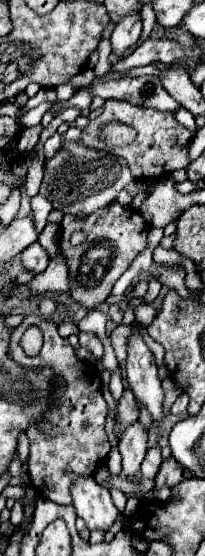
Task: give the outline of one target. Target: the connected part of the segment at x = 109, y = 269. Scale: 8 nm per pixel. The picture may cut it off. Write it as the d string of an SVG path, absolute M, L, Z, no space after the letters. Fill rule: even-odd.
M118 201L90 213L86 219L80 217L64 217L62 219L62 235L60 235L60 249L68 259L70 267L70 295L74 301L82 303L86 309L104 303L110 295L114 281L130 267L130 263L146 249L148 243L148 223L142 219L138 211L130 211L122 207ZM76 231L86 233L86 241L82 245L72 245L70 237Z

